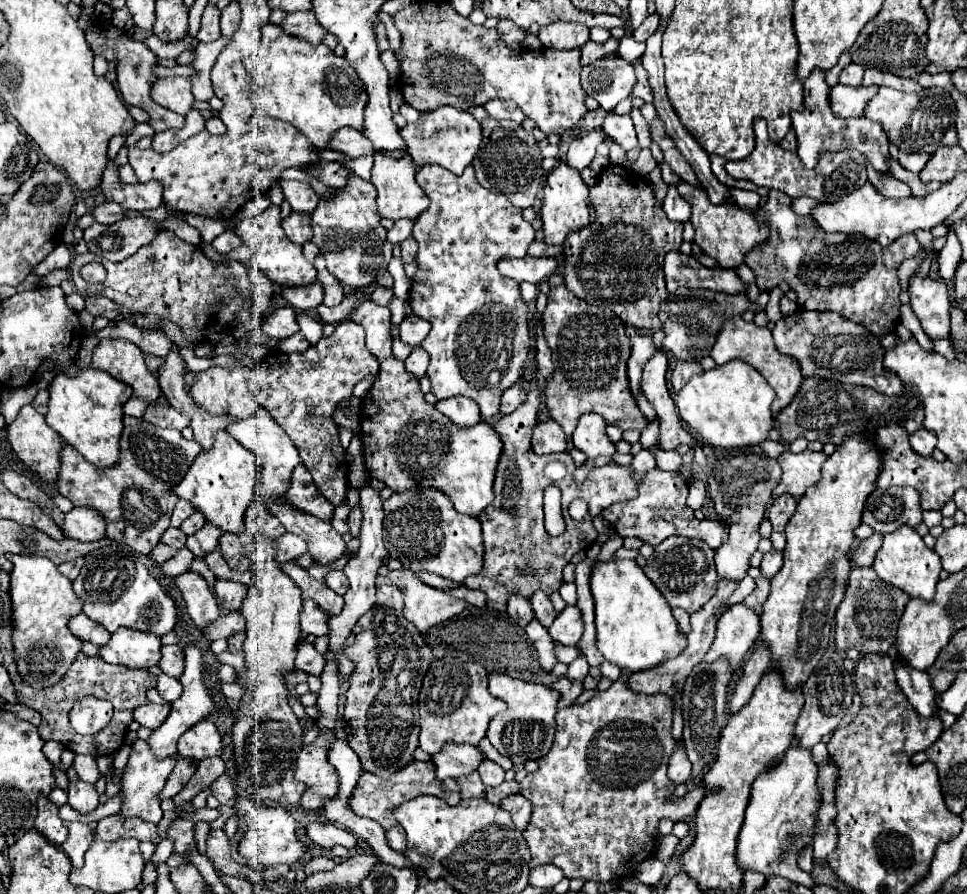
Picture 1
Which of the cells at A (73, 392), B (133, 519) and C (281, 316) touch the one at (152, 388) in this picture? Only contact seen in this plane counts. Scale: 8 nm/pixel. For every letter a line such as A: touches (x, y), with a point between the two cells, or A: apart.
A: touches (118, 380)
B: touches (133, 415)
C: apart

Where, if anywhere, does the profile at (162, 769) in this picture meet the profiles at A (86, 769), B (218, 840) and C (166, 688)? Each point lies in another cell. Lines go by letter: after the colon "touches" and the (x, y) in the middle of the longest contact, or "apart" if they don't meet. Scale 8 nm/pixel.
A: apart
B: apart
C: apart

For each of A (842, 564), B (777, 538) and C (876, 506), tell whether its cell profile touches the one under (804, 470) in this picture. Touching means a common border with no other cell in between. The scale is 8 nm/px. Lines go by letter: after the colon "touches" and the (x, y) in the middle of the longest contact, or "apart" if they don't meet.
A: touches (816, 481)
B: touches (787, 493)
C: apart

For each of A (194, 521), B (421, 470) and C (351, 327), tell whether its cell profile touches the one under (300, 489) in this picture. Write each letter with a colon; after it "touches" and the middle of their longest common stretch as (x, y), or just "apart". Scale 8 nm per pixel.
A: apart
B: apart
C: touches (316, 485)

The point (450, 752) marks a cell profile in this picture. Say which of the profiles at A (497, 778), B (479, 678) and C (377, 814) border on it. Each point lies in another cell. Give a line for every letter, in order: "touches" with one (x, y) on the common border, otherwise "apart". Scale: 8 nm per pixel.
A: touches (481, 762)
B: touches (454, 744)
C: touches (437, 777)

